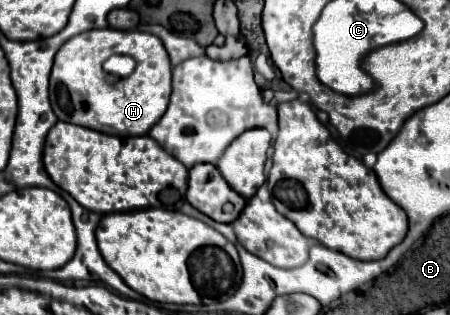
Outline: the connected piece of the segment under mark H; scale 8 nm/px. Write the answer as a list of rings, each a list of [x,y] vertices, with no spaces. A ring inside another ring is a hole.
[[[96,29],[84,31],[66,41],[56,53],[50,75],[50,103],[60,121],[82,125],[94,131],[106,131],[116,137],[146,135],[164,115],[170,99],[170,61],[162,41],[142,31]],[[112,55],[130,55],[136,61],[132,75],[108,83],[102,63]]]

